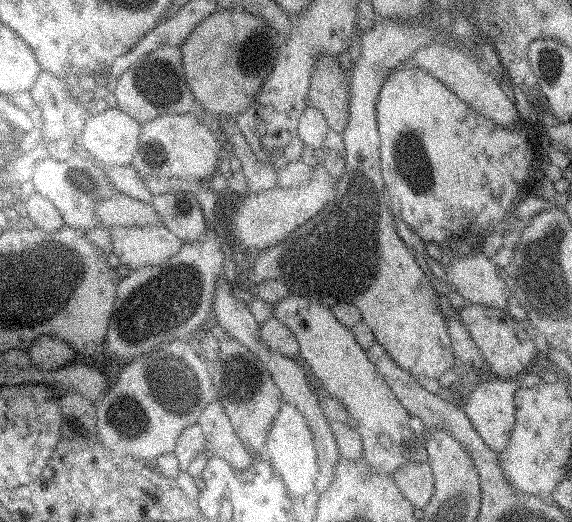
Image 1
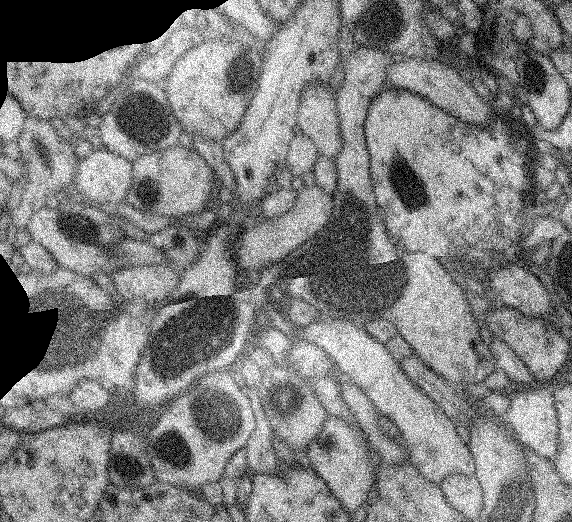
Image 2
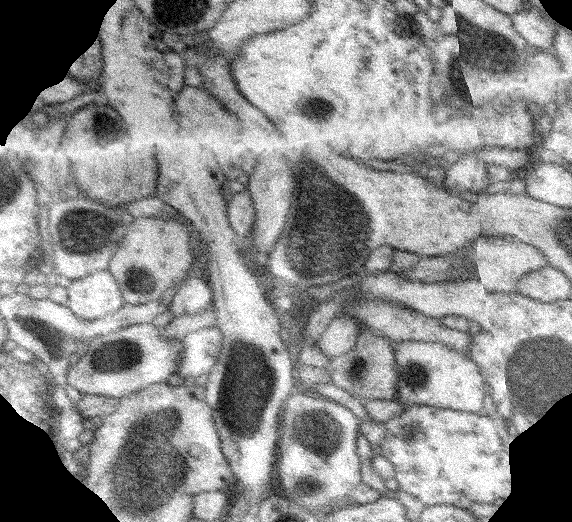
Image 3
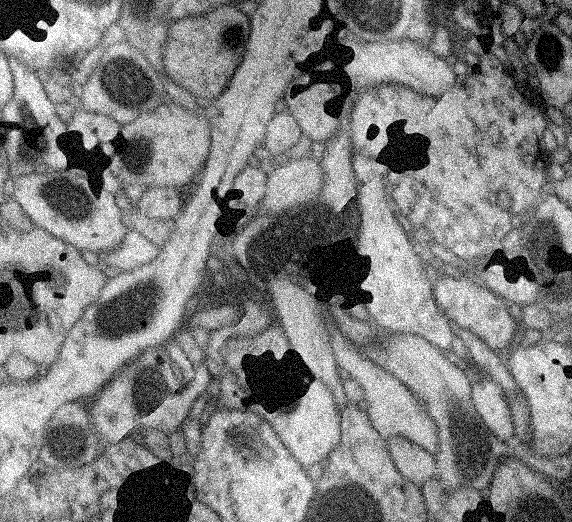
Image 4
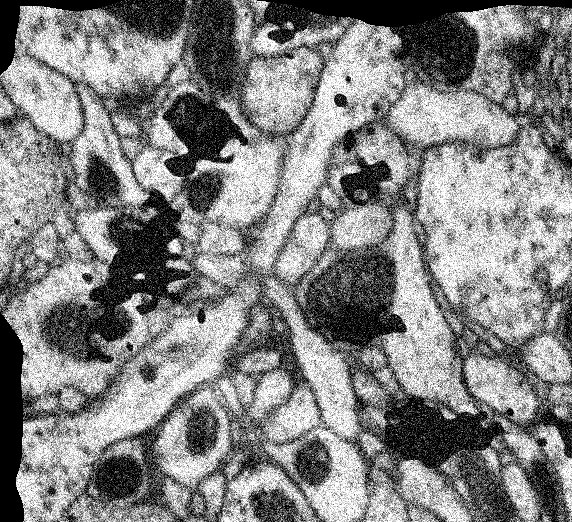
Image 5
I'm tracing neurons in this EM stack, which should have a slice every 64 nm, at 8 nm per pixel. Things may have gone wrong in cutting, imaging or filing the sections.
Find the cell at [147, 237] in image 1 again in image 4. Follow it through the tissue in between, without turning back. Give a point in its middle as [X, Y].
[136, 251]

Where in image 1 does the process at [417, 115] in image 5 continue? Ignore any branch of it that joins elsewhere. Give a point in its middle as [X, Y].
[473, 88]

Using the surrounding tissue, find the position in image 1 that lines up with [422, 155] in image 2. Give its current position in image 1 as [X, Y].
[436, 141]

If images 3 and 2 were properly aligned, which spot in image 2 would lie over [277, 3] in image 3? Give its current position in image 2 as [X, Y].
[454, 88]

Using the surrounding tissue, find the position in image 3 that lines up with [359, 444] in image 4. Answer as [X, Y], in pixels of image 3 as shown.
[496, 312]

